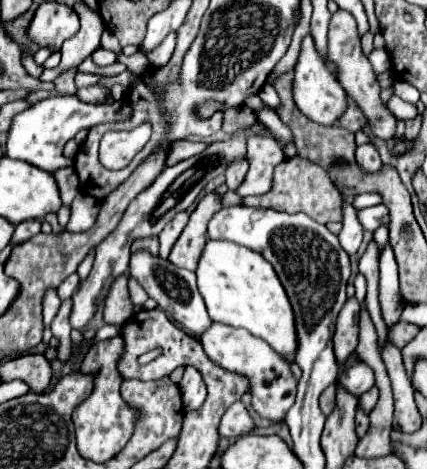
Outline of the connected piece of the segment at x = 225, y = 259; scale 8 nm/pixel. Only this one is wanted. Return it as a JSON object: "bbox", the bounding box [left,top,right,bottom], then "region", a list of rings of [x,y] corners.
{"bbox":[196,239,298,357],"region":[[[208,239],[196,277],[198,291],[206,301],[210,319],[230,327],[244,327],[254,337],[264,339],[282,357],[296,355],[298,341],[292,305],[280,279],[276,277],[276,271],[260,253],[236,243]]]}

